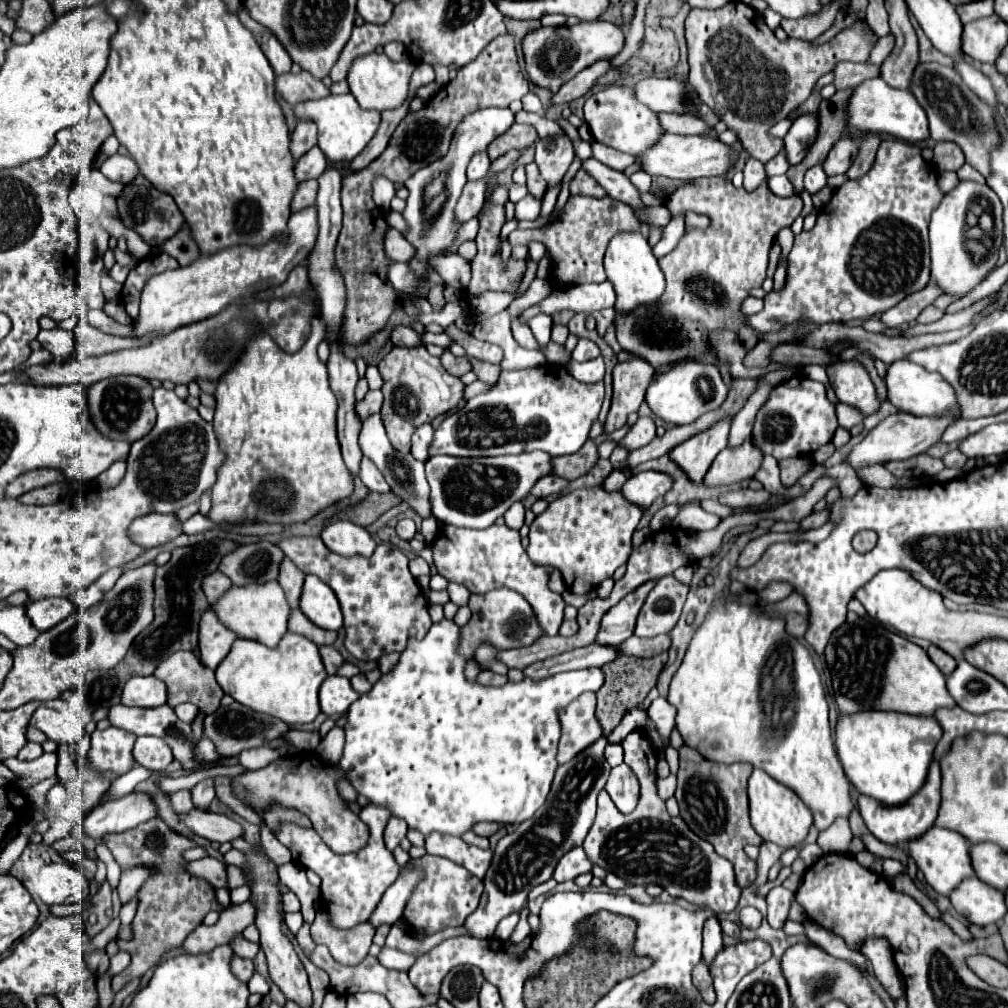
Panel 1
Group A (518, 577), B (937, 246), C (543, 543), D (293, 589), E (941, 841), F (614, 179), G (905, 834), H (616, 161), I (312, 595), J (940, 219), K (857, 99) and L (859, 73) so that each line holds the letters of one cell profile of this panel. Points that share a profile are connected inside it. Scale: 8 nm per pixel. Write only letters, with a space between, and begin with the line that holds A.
A
B J
C
D
E
F
G
H
I
K
L

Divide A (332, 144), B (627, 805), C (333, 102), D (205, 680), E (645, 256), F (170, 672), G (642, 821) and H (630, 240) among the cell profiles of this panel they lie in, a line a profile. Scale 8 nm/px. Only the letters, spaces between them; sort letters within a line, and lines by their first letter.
A C
B
D F
E H
G

